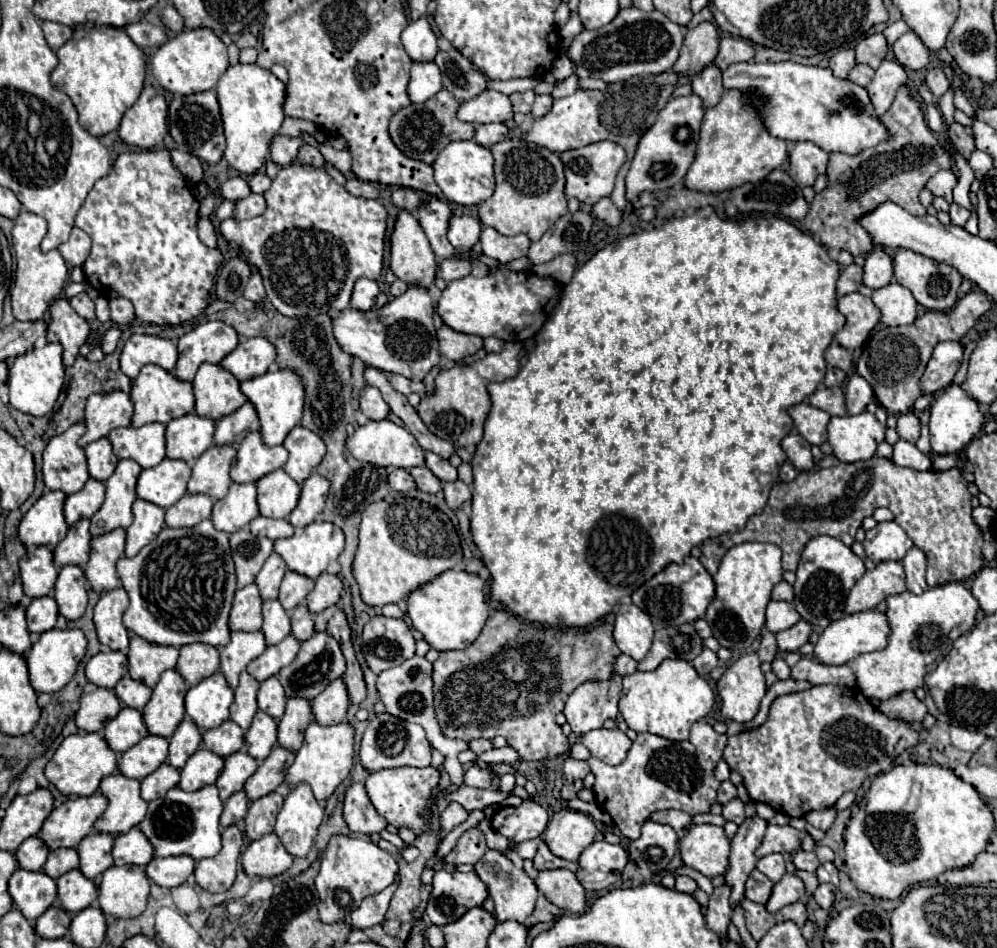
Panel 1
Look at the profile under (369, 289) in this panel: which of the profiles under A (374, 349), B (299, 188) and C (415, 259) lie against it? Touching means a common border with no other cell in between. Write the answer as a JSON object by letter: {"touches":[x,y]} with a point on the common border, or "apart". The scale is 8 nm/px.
{"A":{"touches":[361,310]},"B":{"touches":[354,285]},"C":"apart"}

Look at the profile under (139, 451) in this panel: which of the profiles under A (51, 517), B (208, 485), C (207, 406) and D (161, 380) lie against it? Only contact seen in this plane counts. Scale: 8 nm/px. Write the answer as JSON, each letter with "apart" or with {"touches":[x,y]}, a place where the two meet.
{"A":"apart","B":"apart","C":"apart","D":{"touches":[147,423]}}

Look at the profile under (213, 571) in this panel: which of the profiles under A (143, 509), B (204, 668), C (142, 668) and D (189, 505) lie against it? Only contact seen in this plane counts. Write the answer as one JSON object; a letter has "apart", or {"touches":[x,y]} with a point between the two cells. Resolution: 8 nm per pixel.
{"A":{"touches":[145,545]},"B":{"touches":[200,642]},"C":{"touches":[153,643]},"D":{"touches":[189,526]}}

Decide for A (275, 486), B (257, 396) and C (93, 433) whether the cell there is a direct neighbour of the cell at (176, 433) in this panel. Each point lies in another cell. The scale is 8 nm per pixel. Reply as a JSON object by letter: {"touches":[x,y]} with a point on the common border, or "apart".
{"A":"apart","B":"apart","C":"apart"}

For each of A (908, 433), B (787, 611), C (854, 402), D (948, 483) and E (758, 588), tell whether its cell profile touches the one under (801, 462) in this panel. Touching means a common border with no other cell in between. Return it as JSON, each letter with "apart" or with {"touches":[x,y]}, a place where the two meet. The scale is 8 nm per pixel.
{"A":"apart","B":"apart","C":"apart","D":{"touches":[806,469]},"E":"apart"}

